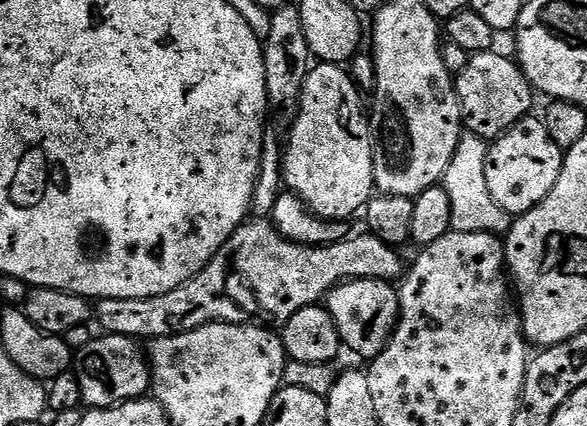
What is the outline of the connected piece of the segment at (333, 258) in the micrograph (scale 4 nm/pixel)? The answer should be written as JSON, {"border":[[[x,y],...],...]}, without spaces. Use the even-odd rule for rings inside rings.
{"border":[[[252,218],[240,225],[240,229],[221,246],[215,258],[212,259],[211,262],[208,263],[208,265],[205,266],[204,269],[202,269],[202,271],[199,272],[190,282],[186,282],[182,286],[178,286],[174,290],[170,290],[170,294],[158,294],[158,298],[106,298],[105,300],[96,300],[94,304],[94,320],[95,323],[98,322],[102,327],[104,327],[101,329],[103,329],[107,335],[131,336],[140,342],[151,342],[154,340],[160,340],[164,336],[176,336],[180,332],[189,332],[195,328],[200,328],[204,324],[218,324],[221,322],[243,324],[249,318],[260,318],[256,317],[260,315],[269,316],[270,319],[277,320],[277,322],[283,322],[290,319],[294,314],[298,314],[298,310],[319,305],[321,301],[327,297],[328,293],[332,291],[332,289],[337,288],[340,284],[343,284],[345,280],[386,280],[392,282],[395,281],[394,278],[396,275],[398,275],[397,277],[401,275],[400,260],[396,257],[398,252],[395,247],[392,247],[384,241],[380,241],[379,238],[371,234],[355,236],[356,235],[353,235],[349,239],[339,240],[337,244],[328,244],[327,246],[296,244],[293,240],[287,240],[279,233],[272,225],[271,219]]]}

